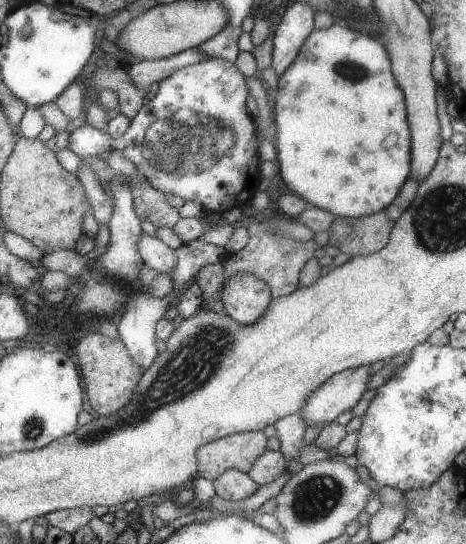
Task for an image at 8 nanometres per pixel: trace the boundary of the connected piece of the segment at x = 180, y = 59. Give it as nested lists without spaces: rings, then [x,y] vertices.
[[[197,47],[161,59],[144,60],[137,64],[127,64],[126,72],[132,78],[134,86],[140,90],[147,90],[154,82],[160,82],[181,68],[210,60],[212,56],[202,54]]]

